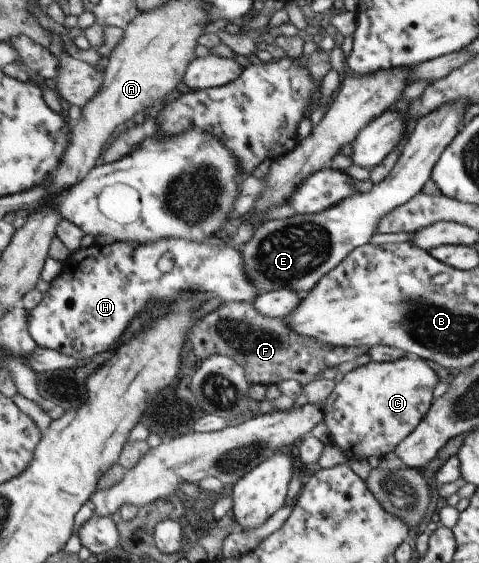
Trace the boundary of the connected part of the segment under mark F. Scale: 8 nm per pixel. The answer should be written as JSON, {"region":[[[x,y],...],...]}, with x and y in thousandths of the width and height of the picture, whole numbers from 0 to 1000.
{"region":[[[493,535],[463,536],[451,551],[422,563],[422,568],[409,575],[409,583],[401,583],[401,611],[405,611],[409,632],[422,643],[443,631],[478,632],[514,657],[514,668],[522,682],[559,684],[570,691],[593,675],[618,675],[626,684],[656,679],[681,657],[689,657],[697,650],[710,650],[727,639],[739,639],[764,623],[762,616],[697,616],[693,611],[676,611],[676,607],[664,607],[664,604],[643,600],[643,597],[626,597],[622,590],[601,583],[601,572],[593,565],[551,561],[534,551],[534,540]]]}

